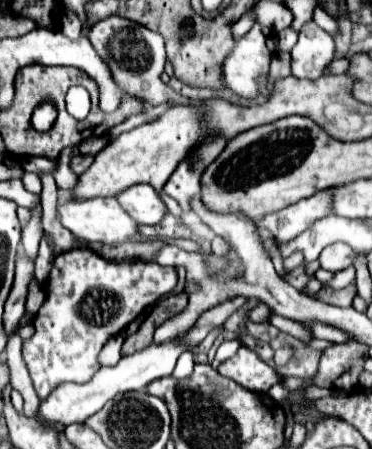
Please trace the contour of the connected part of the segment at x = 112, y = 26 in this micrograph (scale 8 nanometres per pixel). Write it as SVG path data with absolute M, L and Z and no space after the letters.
M107 16L99 20L91 30L89 30L89 40L97 54L109 62L109 68L113 70L113 78L121 82L127 90L133 90L133 94L141 94L141 98L149 98L153 106L169 102L171 106L181 106L181 104L193 104L201 106L201 100L189 100L171 90L165 82L161 82L161 72L165 66L165 46L163 38L159 34L153 34L151 30L145 30L145 26L137 26L135 22L129 22L127 18L119 16Z

